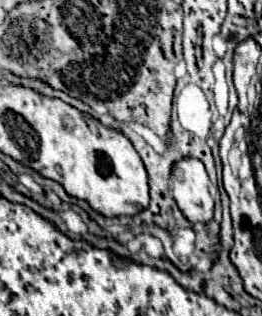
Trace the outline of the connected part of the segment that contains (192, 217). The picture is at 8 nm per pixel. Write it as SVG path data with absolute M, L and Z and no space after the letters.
M193 156L177 160L171 168L171 184L173 184L175 202L189 222L205 224L213 218L209 176L201 160Z

